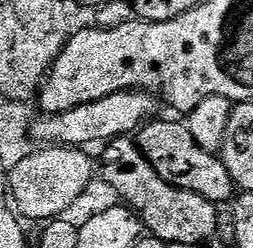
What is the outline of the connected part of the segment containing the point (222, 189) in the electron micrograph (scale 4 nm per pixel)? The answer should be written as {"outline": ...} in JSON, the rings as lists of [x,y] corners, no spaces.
{"outline":[[[154,118],[136,132],[135,142],[155,169],[155,173],[163,177],[163,181],[179,189],[199,193],[199,197],[207,197],[207,201],[218,205],[224,205],[225,202],[228,204],[234,198],[235,186],[231,173],[227,173],[227,165],[223,165],[220,154],[199,149],[195,137],[191,137],[184,122],[176,123],[173,119]]]}

